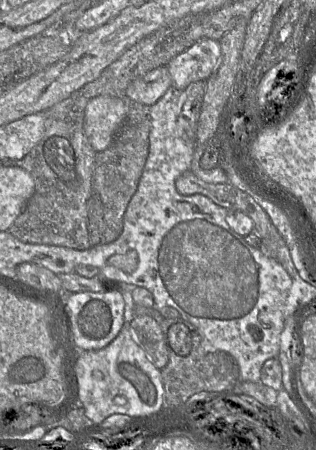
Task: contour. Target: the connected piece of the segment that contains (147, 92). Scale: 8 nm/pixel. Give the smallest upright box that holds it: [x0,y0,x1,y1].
[125,66,172,106]

